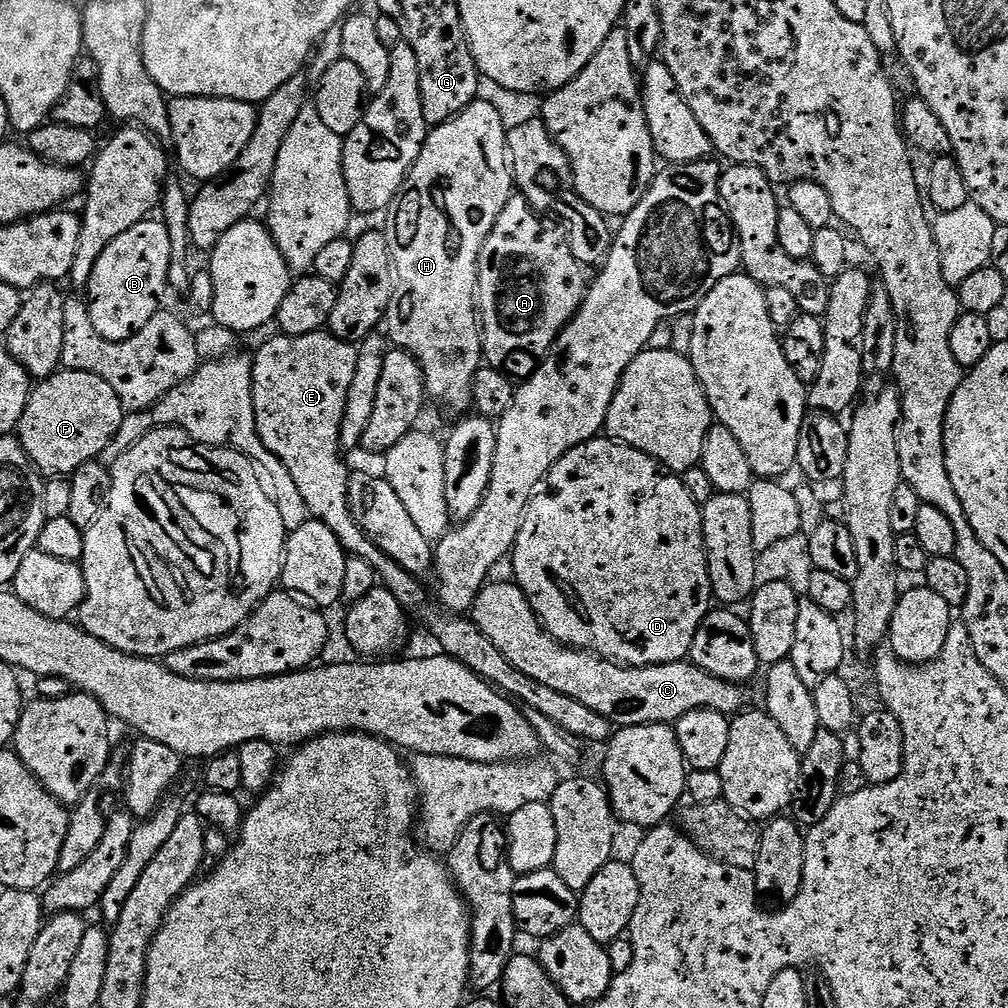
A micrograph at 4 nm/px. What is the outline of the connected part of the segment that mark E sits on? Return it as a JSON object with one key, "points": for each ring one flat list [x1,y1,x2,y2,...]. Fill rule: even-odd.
{"points":[[324,330,311,332,305,336,281,334,275,336,270,342,266,342,262,347,255,349,254,352,252,401,254,402,256,432,260,435,261,442,284,463,286,470,290,470,290,478,294,478,298,490,302,493,302,498,306,498,309,517,320,521,328,528,331,535,339,538,341,546,349,556,365,559,376,572,379,583,388,588,390,594,394,594,394,598,398,598,405,613,420,612,421,618,432,631,433,638,440,643,439,651,443,655,451,656,453,660,462,662,462,666,466,666,471,672,487,680,493,688,507,694,524,708,538,710,538,714,546,714,546,718,550,718,550,722,558,722,558,726,562,726,562,730,566,730,570,734,578,734,578,738,598,745,603,745,611,740,614,726,609,720,602,718,602,714,590,710,590,706,582,706,582,702,578,702,566,694,558,694,558,690,553,690,551,686,542,686,542,682,534,682,534,678,522,674,522,670,518,670,518,666,510,666,510,662,506,662,506,658,502,658,502,650,498,650,498,646,494,646,494,642,490,642,490,638,486,638,486,634,482,634,482,630,476,625,475,620,464,614,441,610,439,607,436,607,437,609,428,608,428,596,424,593,423,586,420,585,423,583,400,568,395,561,380,550,355,521,347,498,350,468,340,461,340,452,342,453,340,427,342,426,342,414,346,410,346,398,350,394,350,382,354,382,356,373,356,354,357,349,353,345]]}

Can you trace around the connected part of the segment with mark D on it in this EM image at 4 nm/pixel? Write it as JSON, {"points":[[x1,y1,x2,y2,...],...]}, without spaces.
{"points":[[593,438,585,444,572,448,544,477,539,488,532,494,528,509,524,512,524,521,518,530,516,544,511,550,515,584,526,594,530,606,545,632,555,640,570,648,582,648,603,656,605,660,614,660,618,664,627,664,629,668,645,668,651,664,673,664,684,660,692,651,694,634,698,626,711,611,714,597,709,578,708,558,704,546,703,509,689,495,683,479,669,471,660,461,652,459,629,444,619,443,611,438]]}

